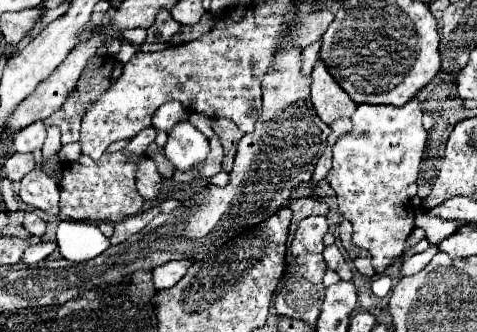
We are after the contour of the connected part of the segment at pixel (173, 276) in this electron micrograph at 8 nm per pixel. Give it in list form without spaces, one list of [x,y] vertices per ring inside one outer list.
[[[173,260],[173,262],[167,262],[163,266],[153,268],[155,288],[157,290],[165,290],[165,288],[175,286],[185,276],[185,272],[187,272],[189,266],[191,266],[189,260]]]

